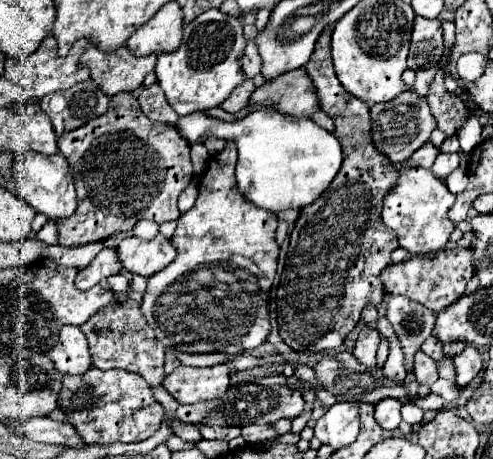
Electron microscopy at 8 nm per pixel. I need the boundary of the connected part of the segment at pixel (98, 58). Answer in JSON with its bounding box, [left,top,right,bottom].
[80,46,156,96]

